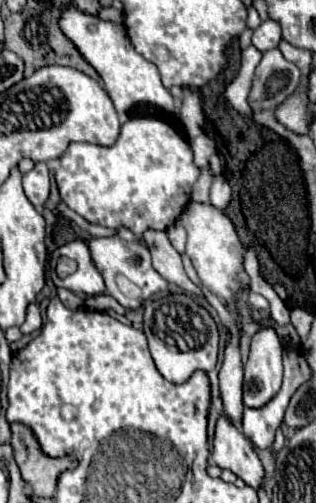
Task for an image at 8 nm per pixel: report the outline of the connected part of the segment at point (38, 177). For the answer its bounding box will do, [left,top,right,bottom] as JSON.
[22,162,50,210]

